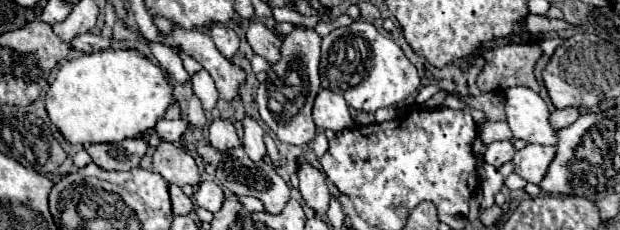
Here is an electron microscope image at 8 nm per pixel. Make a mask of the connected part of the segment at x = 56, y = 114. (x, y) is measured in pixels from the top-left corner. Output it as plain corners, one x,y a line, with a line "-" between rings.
135,48
99,50
67,60
49,86
45,108
51,122
71,144
121,142
153,130
173,104
169,74

